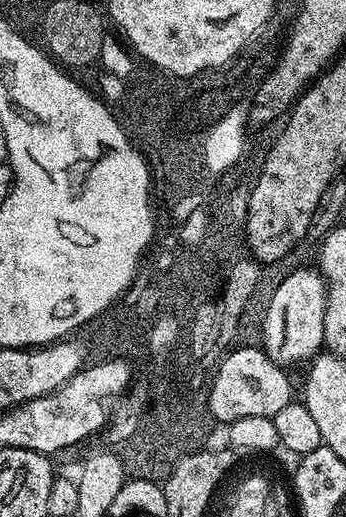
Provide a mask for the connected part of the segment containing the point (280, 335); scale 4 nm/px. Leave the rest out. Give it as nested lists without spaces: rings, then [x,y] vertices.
[[[297,268],[289,272],[277,284],[269,304],[264,305],[264,320],[260,341],[276,356],[277,364],[301,364],[312,361],[322,351],[325,335],[323,318],[325,317],[325,280],[320,271],[313,268]]]

